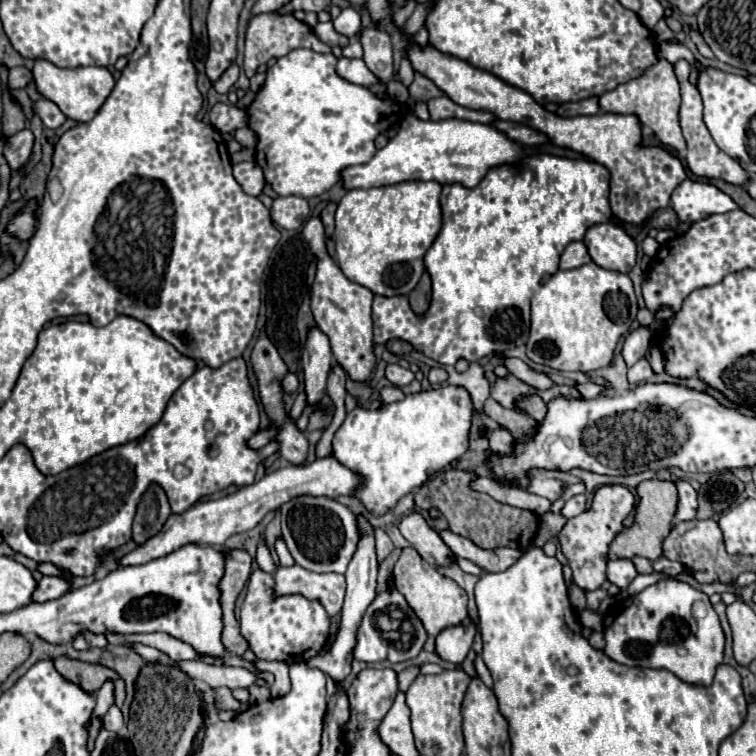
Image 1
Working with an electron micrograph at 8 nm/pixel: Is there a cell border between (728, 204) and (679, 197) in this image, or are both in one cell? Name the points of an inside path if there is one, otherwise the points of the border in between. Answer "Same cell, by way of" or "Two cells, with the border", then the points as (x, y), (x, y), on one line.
Same cell, by way of (704, 203)

